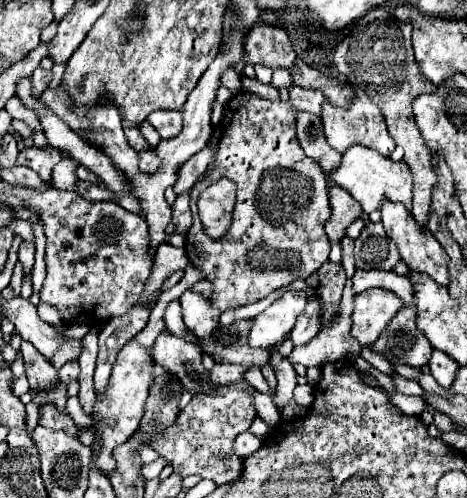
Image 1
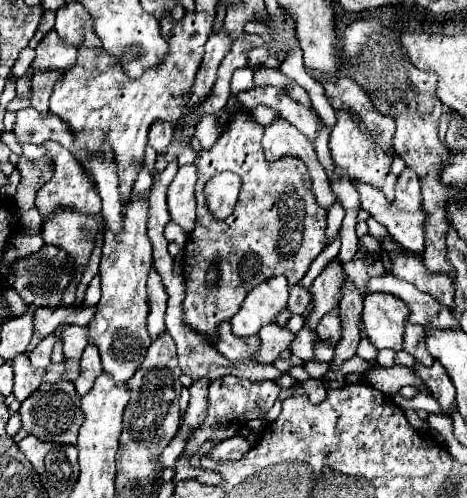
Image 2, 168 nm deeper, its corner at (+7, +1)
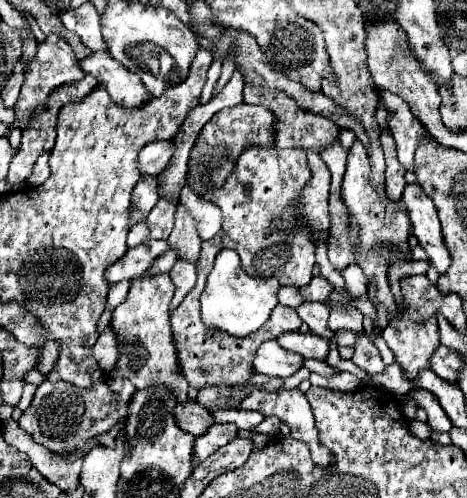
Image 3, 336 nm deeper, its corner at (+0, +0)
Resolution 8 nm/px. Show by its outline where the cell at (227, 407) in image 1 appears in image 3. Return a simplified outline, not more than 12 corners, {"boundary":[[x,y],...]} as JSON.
{"boundary":[[254,388],[238,410],[258,410],[290,426],[310,444],[312,460],[330,466],[320,446],[310,404],[300,388],[266,392]]}

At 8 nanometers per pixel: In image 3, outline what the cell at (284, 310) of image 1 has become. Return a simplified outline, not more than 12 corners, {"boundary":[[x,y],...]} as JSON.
{"boundary":[[220,250],[200,296],[202,322],[250,336],[278,304],[274,276],[250,278]]}

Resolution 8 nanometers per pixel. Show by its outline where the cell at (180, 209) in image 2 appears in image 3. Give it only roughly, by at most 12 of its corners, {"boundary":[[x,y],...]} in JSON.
{"boundary":[[178,204],[168,236],[180,258],[198,260],[202,238],[196,220]]}

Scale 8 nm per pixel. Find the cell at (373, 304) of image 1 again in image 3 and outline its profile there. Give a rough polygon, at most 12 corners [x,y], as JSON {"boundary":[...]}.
{"boundary":[[404,306],[382,338],[406,372],[430,368],[436,318],[412,322]]}

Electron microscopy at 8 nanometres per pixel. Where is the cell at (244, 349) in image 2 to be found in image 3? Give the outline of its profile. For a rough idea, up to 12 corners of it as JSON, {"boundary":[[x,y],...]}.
{"boundary":[[276,340],[258,346],[252,366],[262,374],[288,378],[302,356]]}

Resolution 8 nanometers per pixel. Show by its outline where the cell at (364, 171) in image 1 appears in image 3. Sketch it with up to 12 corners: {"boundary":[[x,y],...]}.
{"boundary":[[418,184],[404,188],[412,234],[440,274],[450,266],[434,202]]}

